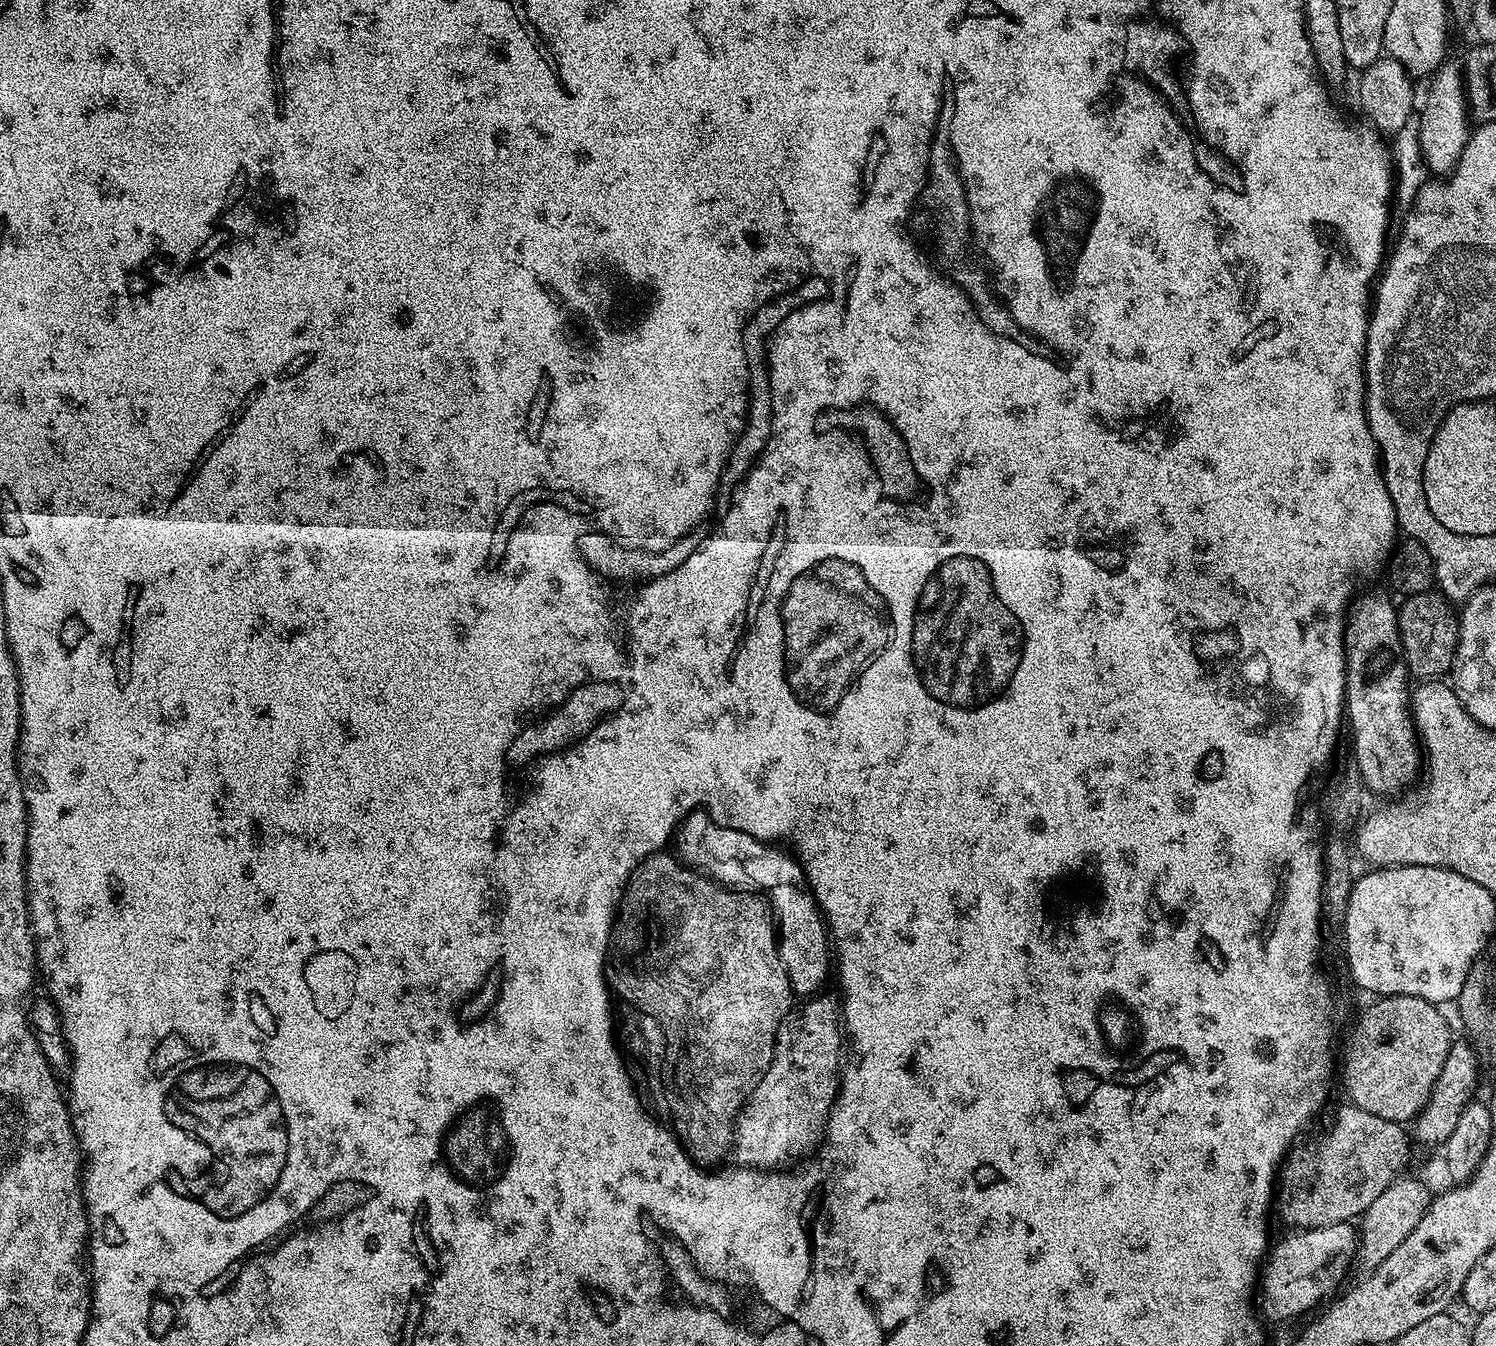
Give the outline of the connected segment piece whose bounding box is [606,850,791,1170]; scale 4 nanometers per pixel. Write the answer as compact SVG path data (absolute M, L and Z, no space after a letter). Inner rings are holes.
M661 850L648 856L643 863L636 868L632 873L631 879L628 880L628 885L624 889L624 897L620 900L620 906L616 914L616 923L612 925L612 942L608 946L608 962L606 965L606 976L610 981L610 988L617 997L621 995L628 996L633 1003L639 1004L640 1008L646 1012L651 1012L656 1016L656 1006L664 1006L660 1008L662 1012L662 1024L667 1028L668 1040L672 1040L671 1051L667 1051L667 1055L663 1059L663 1068L661 1070L662 1078L664 1079L664 1098L668 1104L668 1114L670 1117L670 1125L674 1133L675 1139L679 1140L684 1151L687 1152L689 1158L694 1164L699 1164L701 1168L708 1170L713 1166L720 1166L729 1159L730 1153L733 1151L734 1133L736 1132L736 1116L740 1113L740 1109L744 1107L745 1102L742 1100L745 1092L749 1092L752 1083L755 1083L755 1078L760 1073L760 1069L764 1068L764 1063L768 1060L769 1049L771 1043L772 1029L776 1025L778 1014L784 1005L784 998L791 992L791 984L787 977L786 969L776 966L774 962L774 954L772 950L772 936L770 936L770 928L768 922L768 912L765 911L763 904L759 900L748 900L748 896L728 896L728 892L720 892L720 888L712 888L712 884L704 883L704 880L696 880L696 876L692 876L692 872L686 871L683 859L674 857L668 853L668 850ZM722 956L726 956L726 966L738 966L740 978L742 982L746 982L746 970L748 970L748 978L756 978L756 986L754 992L756 996L750 996L750 988L748 988L748 996L744 996L742 990L742 1004L736 1012L736 1008L732 1008L730 1014L730 1004L728 1002L720 1002L720 983L716 981L722 970ZM668 974L680 974L678 980L670 978ZM750 998L756 998L756 1004L750 1004Z

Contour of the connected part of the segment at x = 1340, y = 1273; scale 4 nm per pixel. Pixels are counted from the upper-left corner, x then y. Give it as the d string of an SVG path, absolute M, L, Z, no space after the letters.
M1351 1223L1305 1228L1288 1235L1292 1236L1271 1245L1258 1277L1258 1308L1265 1321L1288 1320L1291 1316L1300 1316L1303 1312L1318 1307L1323 1300L1331 1301L1341 1291L1340 1283L1343 1282L1348 1267L1354 1264L1354 1257L1358 1252L1358 1232Z

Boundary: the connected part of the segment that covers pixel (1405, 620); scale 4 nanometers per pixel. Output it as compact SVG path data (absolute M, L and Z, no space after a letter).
M1429 590L1407 597L1403 603L1396 613L1396 626L1400 631L1400 651L1409 673L1413 677L1420 676L1416 678L1421 681L1451 673L1452 655L1456 653L1458 620L1455 615L1448 616L1449 601L1439 591Z

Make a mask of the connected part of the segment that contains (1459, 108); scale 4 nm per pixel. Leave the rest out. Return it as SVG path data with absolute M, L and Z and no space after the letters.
M1445 62L1432 73L1432 85L1418 108L1420 129L1418 142L1424 155L1425 166L1436 178L1444 178L1455 169L1458 162L1456 152L1460 152L1460 144L1464 144L1465 123L1470 119L1468 105L1464 94L1464 73L1459 63Z

